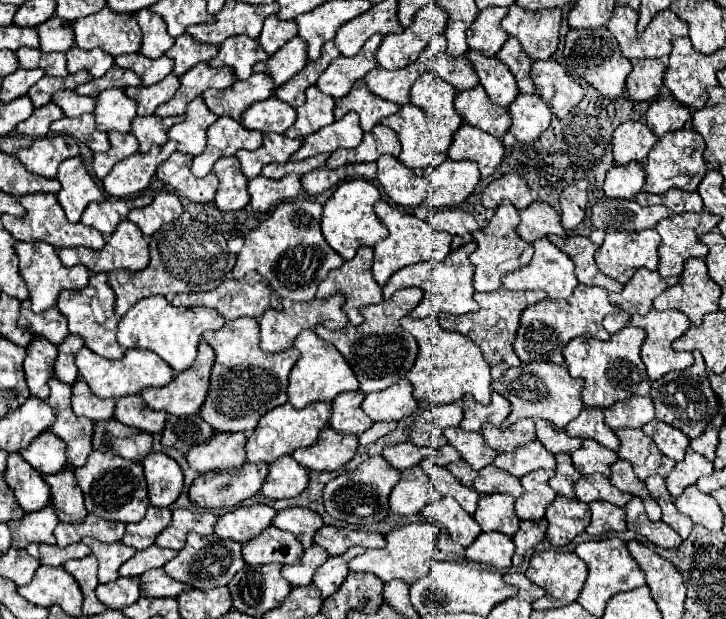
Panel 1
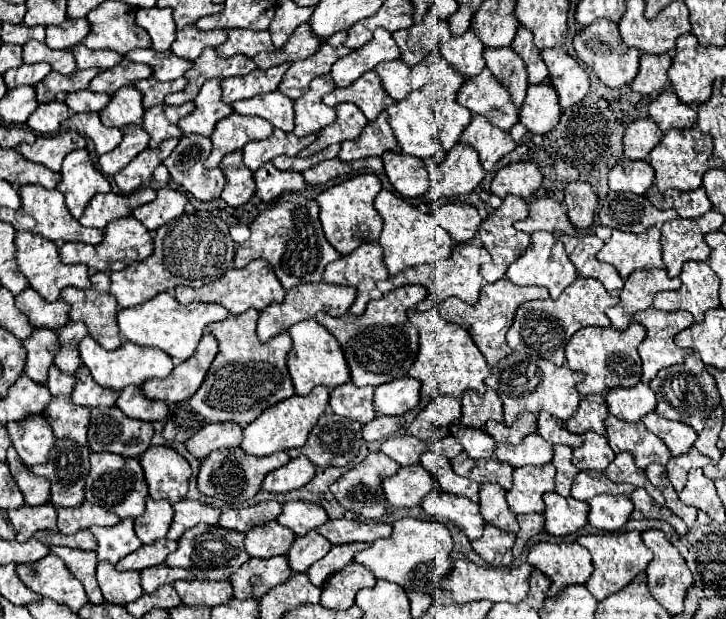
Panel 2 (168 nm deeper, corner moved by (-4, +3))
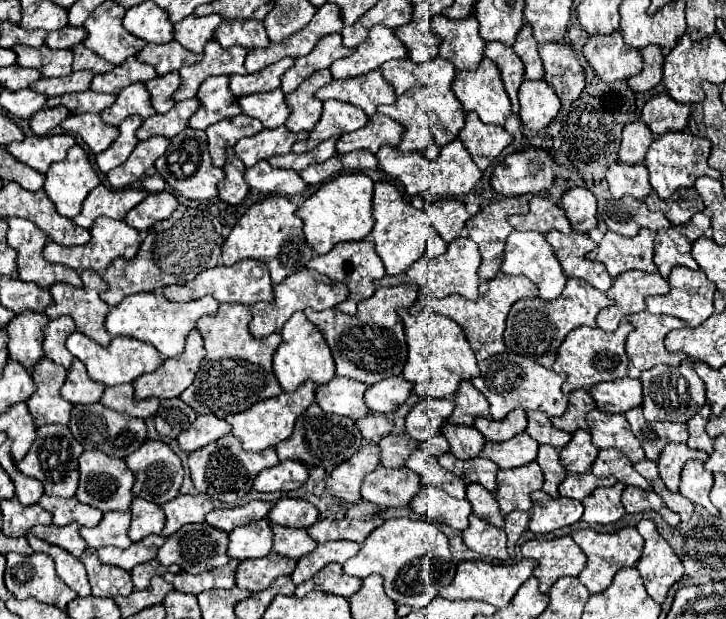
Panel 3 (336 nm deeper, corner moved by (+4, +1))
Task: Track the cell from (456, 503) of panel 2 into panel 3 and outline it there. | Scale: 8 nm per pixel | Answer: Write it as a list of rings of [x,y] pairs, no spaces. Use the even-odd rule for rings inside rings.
[[[421,487],[421,491],[411,501],[409,507],[423,519],[445,523],[457,531],[469,527],[471,503],[467,499],[463,501],[453,499],[445,491],[439,491],[437,487]]]

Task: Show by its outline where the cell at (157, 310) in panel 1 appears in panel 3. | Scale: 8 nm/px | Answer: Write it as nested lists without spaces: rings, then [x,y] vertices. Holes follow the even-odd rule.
[[[137,293],[129,295],[127,299],[123,299],[123,303],[115,305],[109,311],[105,327],[111,337],[133,337],[151,343],[165,359],[171,359],[183,353],[185,339],[189,331],[195,329],[195,323],[205,315],[213,315],[217,309],[219,303],[215,303],[215,299],[211,299],[209,295],[189,303],[173,303],[159,293]]]

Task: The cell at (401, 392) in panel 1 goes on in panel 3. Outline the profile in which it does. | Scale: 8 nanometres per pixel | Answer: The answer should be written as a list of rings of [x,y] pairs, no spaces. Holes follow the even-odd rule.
[[[401,375],[391,377],[387,381],[379,381],[371,385],[365,391],[365,403],[373,413],[387,415],[397,411],[397,407],[401,407],[409,399],[411,391],[413,391],[413,385],[407,379],[403,379]]]

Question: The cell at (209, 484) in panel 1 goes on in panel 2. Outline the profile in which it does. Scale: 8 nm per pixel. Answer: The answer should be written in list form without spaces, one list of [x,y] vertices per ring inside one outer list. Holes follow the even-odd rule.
[[[239,447],[215,451],[215,453],[209,453],[201,461],[197,487],[203,495],[221,499],[229,505],[241,505],[241,503],[249,501],[251,497],[255,497],[261,491],[261,483],[263,483],[263,479],[269,471],[275,471],[275,469],[287,465],[289,459],[291,457],[287,455],[287,451],[277,451],[277,453],[267,455],[267,457],[251,457],[251,455],[243,453],[243,449],[239,449]]]

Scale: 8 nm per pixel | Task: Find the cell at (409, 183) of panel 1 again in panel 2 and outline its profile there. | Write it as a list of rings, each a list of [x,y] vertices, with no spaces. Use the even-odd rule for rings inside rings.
[[[387,151],[383,153],[383,163],[391,185],[403,197],[417,197],[429,191],[429,169],[423,159]]]

